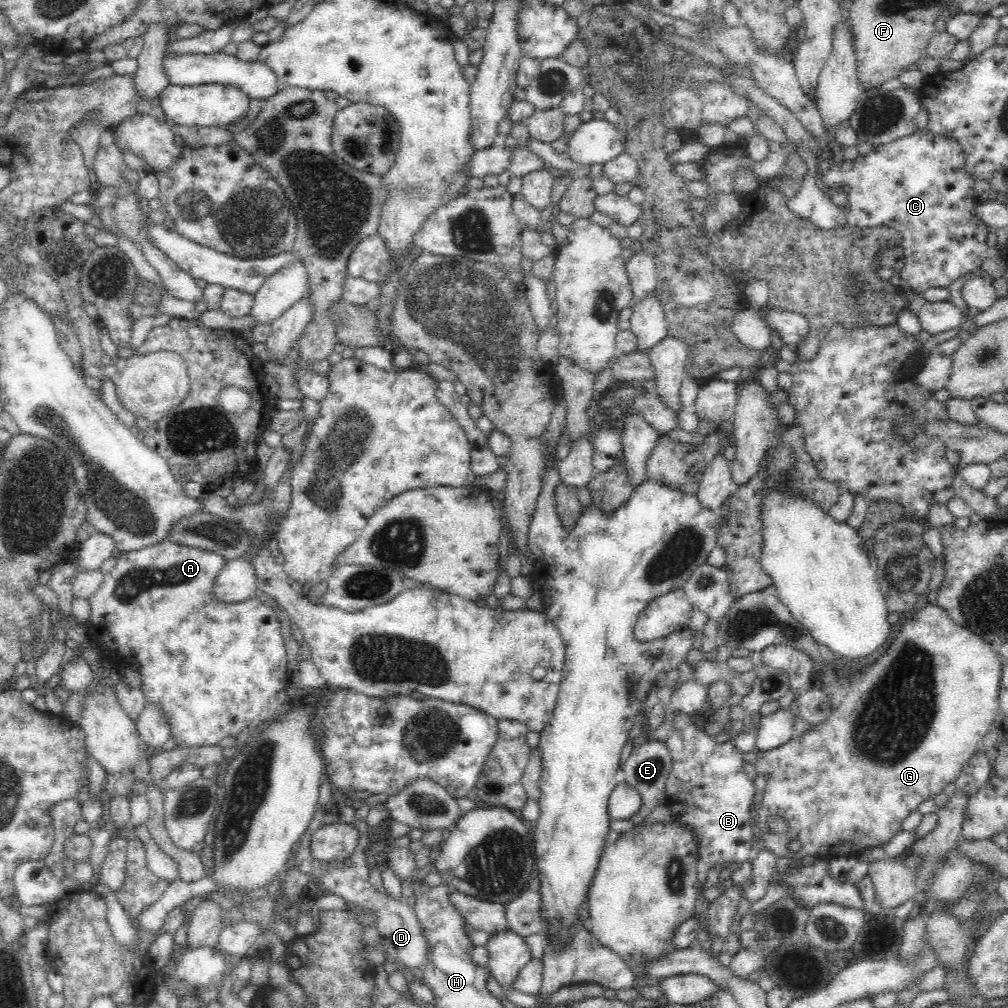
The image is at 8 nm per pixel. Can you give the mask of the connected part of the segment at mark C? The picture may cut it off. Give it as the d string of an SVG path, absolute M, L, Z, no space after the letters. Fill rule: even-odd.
M928 130L916 131L908 136L893 140L892 142L873 147L872 151L866 155L859 155L853 161L841 160L833 158L833 163L829 169L824 172L817 172L818 180L826 186L826 188L839 188L842 184L849 184L850 191L847 194L849 202L849 212L845 215L847 224L853 227L890 227L900 236L901 245L905 250L904 266L898 276L905 282L907 288L910 288L917 294L922 294L928 288L940 287L944 288L952 284L954 280L958 280L960 276L968 274L970 270L978 268L984 262L984 259L991 255L990 248L986 245L987 233L989 226L984 224L976 215L977 200L974 197L974 177L965 169L965 154L963 148L955 138L946 135L937 135Z

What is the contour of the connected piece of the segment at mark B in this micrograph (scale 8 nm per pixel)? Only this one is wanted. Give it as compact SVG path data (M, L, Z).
M678 712L674 718L672 732L665 741L672 755L673 767L666 782L664 805L672 810L675 824L681 824L695 835L700 857L708 868L723 861L740 865L744 862L752 863L764 849L762 845L758 845L752 832L755 814L752 814L751 808L755 805L756 795L753 777L747 775L742 767L746 763L743 752L736 749L732 742L714 742L713 737L694 725L696 717L688 717Z

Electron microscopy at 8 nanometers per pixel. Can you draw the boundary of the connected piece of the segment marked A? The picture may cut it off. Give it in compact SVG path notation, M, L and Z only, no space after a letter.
M160 541L146 546L140 550L123 552L116 560L114 568L103 573L100 587L90 598L87 598L90 606L90 615L82 627L82 632L88 635L91 646L100 652L100 662L107 665L111 671L123 674L126 668L136 671L141 678L142 693L148 703L158 705L160 715L170 727L170 738L174 739L178 747L214 746L226 736L237 737L238 734L252 728L250 737L256 736L264 726L268 726L278 715L285 712L288 693L286 687L289 684L290 672L284 641L280 635L280 625L274 609L263 603L257 597L248 601L222 602L215 597L214 582L218 578L220 569L227 560L218 552L210 552L201 548L177 545L172 541Z

